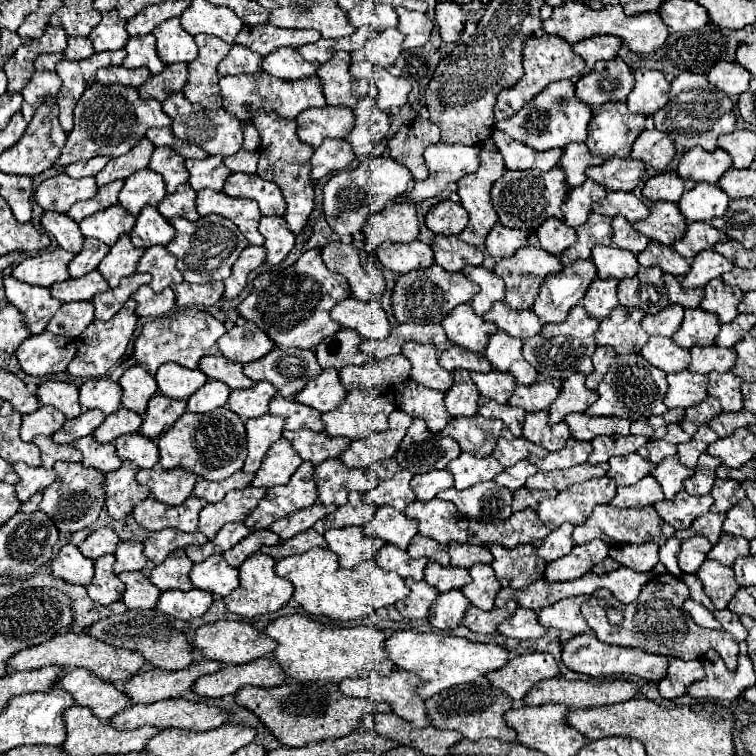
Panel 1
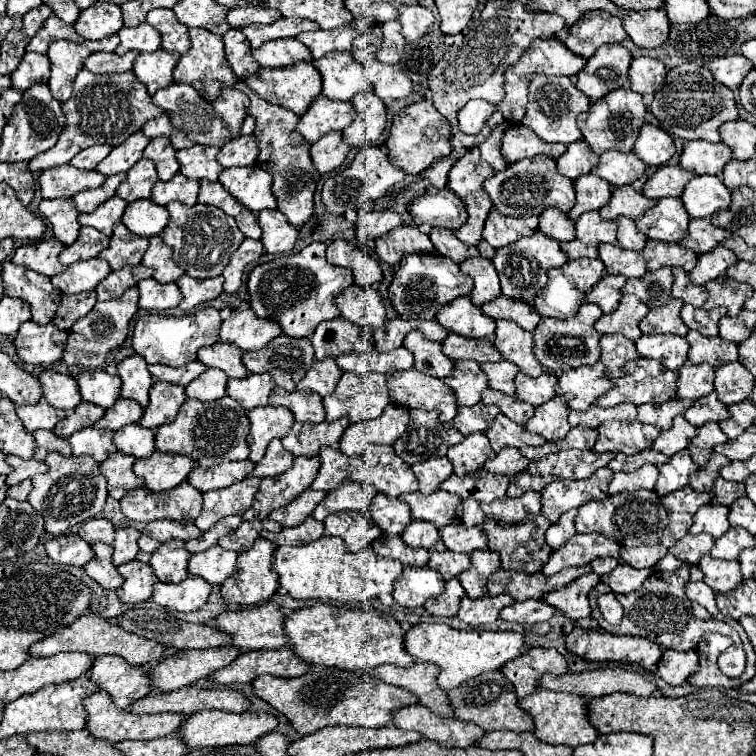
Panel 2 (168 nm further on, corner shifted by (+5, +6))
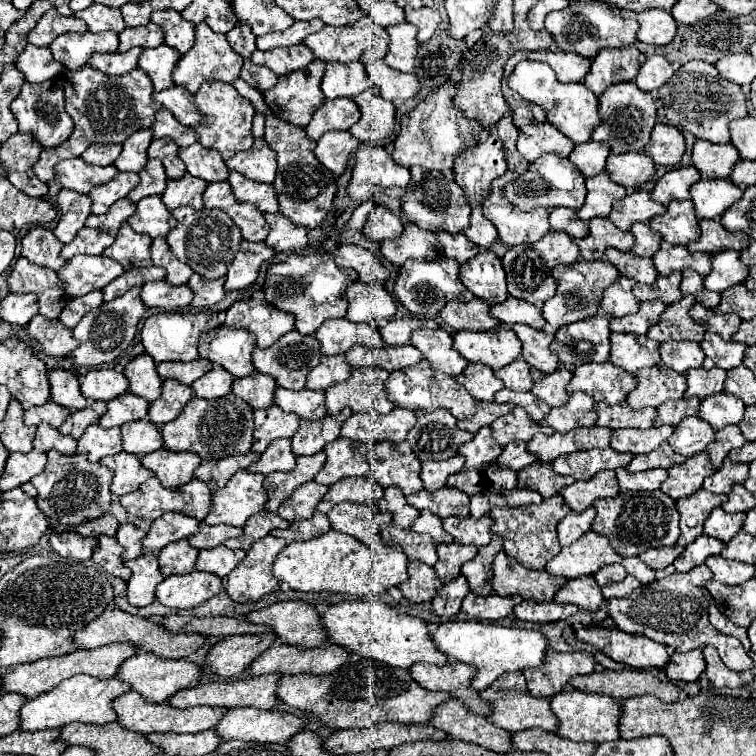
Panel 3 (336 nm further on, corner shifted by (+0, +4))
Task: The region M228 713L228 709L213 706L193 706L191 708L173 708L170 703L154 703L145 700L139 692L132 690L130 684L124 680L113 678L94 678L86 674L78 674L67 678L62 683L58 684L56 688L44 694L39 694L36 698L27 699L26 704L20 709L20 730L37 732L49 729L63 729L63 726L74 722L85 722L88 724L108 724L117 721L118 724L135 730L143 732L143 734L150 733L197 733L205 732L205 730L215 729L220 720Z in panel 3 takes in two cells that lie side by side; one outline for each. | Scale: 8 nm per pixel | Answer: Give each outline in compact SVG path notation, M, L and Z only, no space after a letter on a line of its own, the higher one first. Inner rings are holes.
M78 674L67 678L56 688L36 698L27 699L20 709L20 730L37 732L49 729L63 729L63 726L74 722L88 724L108 724L117 721L117 714L113 708L113 700L132 690L130 684L124 680L113 678L94 678L86 674Z
M129 690L123 696L118 696L113 700L113 708L117 714L118 724L135 730L143 732L143 734L150 733L197 733L205 732L205 730L215 729L220 720L228 713L228 709L213 706L193 706L191 708L173 708L170 703L154 703L145 700L139 692Z

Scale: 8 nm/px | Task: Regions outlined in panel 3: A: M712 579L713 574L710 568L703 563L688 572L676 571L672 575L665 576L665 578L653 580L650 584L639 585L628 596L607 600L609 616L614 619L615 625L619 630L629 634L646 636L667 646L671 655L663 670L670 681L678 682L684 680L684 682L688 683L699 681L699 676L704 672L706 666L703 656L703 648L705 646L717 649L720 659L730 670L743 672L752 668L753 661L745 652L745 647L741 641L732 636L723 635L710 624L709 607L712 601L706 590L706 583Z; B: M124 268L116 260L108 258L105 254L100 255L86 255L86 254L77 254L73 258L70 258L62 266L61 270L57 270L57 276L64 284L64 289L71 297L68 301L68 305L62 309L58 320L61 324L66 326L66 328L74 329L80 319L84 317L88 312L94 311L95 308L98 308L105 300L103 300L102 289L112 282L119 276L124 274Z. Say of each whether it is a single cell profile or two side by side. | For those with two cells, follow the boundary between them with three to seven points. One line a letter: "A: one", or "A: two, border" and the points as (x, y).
A: two, border (702, 649), (694, 648), (689, 651), (674, 650), (671, 653)
B: two, border (101, 289), (94, 289), (76, 297), (71, 297)

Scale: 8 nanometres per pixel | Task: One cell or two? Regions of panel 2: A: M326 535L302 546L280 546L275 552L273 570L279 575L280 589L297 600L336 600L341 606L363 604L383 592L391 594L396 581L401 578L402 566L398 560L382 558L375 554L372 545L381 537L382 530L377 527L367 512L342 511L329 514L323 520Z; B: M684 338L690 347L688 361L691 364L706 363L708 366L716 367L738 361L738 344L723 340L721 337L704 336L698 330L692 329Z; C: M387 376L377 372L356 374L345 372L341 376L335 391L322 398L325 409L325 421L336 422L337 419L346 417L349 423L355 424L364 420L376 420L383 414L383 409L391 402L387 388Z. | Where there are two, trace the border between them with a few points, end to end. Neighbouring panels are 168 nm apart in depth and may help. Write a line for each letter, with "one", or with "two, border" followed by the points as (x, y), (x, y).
A: two, border (326, 535), (338, 537), (350, 552), (359, 551), (365, 546), (371, 545)
B: one
C: one

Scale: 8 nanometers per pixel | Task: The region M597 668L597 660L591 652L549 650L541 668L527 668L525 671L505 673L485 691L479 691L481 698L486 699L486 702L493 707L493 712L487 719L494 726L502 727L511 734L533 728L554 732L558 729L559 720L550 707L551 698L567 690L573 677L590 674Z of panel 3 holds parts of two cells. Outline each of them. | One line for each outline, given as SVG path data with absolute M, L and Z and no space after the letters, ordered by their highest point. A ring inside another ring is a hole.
M549 650L541 668L527 668L523 674L531 696L551 699L567 690L573 677L590 674L597 668L597 660L591 652Z
M523 671L505 673L485 691L479 691L479 695L493 707L493 712L487 717L489 722L494 726L504 728L511 734L533 728L547 730L547 732L554 732L558 729L559 720L550 707L551 699L531 696Z

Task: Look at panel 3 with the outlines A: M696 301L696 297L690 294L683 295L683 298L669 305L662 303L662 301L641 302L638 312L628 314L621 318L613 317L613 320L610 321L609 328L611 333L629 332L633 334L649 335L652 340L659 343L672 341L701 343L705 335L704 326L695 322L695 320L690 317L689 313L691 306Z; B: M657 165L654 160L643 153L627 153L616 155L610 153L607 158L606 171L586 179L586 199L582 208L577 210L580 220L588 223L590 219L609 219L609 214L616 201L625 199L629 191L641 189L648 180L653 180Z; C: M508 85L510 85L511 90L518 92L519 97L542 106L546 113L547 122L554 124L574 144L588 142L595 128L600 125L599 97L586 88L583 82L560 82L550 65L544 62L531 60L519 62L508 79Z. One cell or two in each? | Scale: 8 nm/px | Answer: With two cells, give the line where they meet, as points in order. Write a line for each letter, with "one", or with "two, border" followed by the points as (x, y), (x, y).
A: two, border (667, 305), (660, 314), (660, 318), (646, 332), (647, 334)
B: two, border (606, 171), (614, 181), (629, 190)
C: one

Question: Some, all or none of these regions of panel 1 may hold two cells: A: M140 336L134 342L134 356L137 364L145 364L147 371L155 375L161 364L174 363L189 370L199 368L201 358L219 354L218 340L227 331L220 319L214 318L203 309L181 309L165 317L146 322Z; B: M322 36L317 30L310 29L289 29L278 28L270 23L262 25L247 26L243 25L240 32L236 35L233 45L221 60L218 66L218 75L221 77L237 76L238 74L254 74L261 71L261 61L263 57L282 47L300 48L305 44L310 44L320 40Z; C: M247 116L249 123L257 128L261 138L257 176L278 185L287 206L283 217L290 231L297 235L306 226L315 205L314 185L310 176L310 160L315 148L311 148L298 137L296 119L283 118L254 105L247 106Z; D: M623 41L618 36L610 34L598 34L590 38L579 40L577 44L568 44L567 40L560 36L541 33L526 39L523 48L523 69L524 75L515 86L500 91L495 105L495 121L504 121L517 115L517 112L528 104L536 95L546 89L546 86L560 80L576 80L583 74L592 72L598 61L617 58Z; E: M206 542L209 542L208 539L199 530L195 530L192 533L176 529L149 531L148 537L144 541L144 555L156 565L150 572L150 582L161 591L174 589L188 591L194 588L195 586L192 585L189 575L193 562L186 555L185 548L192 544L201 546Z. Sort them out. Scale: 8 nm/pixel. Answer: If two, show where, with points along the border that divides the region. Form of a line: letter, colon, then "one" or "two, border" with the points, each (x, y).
A: one
B: two, border (234, 43), (239, 43), (262, 57)
C: one
D: two, border (572, 45), (571, 49), (584, 62), (584, 73)
E: two, border (184, 549), (180, 547), (172, 551), (156, 565)

